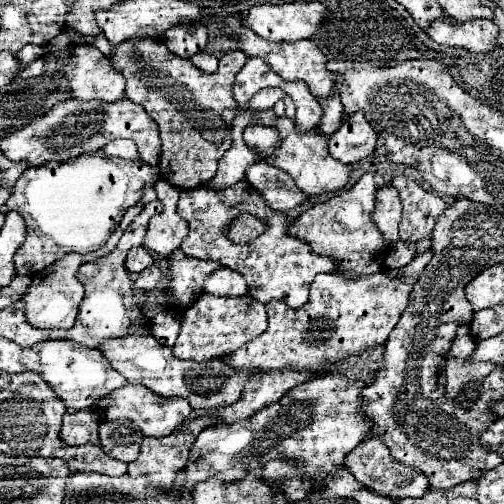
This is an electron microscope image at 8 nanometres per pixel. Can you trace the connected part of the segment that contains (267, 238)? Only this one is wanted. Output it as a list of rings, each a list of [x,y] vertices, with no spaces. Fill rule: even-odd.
[[[246,180],[232,184],[226,190],[182,190],[178,200],[178,214],[188,222],[190,232],[182,242],[182,252],[190,258],[200,260],[214,260],[222,266],[228,266],[240,272],[250,288],[250,296],[258,302],[266,304],[270,300],[280,300],[292,308],[300,308],[308,300],[308,290],[316,274],[320,272],[334,272],[336,264],[326,256],[316,256],[308,244],[288,236],[288,218],[282,212],[274,212],[264,204],[264,196],[252,188]],[[250,212],[252,216],[264,218],[268,230],[248,244],[236,244],[226,238],[226,228],[236,220],[236,216]]]

